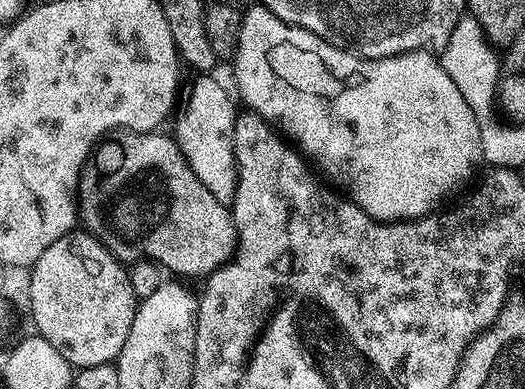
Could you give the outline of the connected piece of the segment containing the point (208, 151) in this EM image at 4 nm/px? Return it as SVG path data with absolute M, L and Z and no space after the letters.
M201 75L196 79L189 98L185 101L185 110L177 121L175 140L181 149L181 154L187 159L191 171L215 195L215 199L229 203L232 202L237 186L237 164L233 150L233 128L239 112L234 98L216 81L216 76Z

